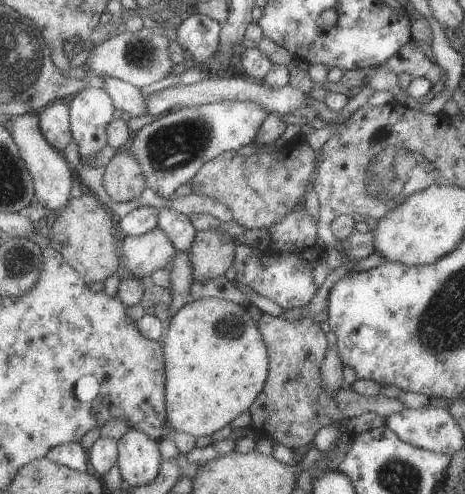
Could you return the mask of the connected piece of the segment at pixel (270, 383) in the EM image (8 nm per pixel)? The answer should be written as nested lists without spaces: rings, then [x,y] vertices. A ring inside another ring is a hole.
[[[261,313],[255,323],[268,355],[264,386],[247,408],[249,428],[255,437],[296,450],[304,444],[308,446],[320,427],[336,426],[344,431],[346,420],[336,401],[321,390],[320,363],[328,346],[320,323],[310,317],[288,321],[267,313]]]

